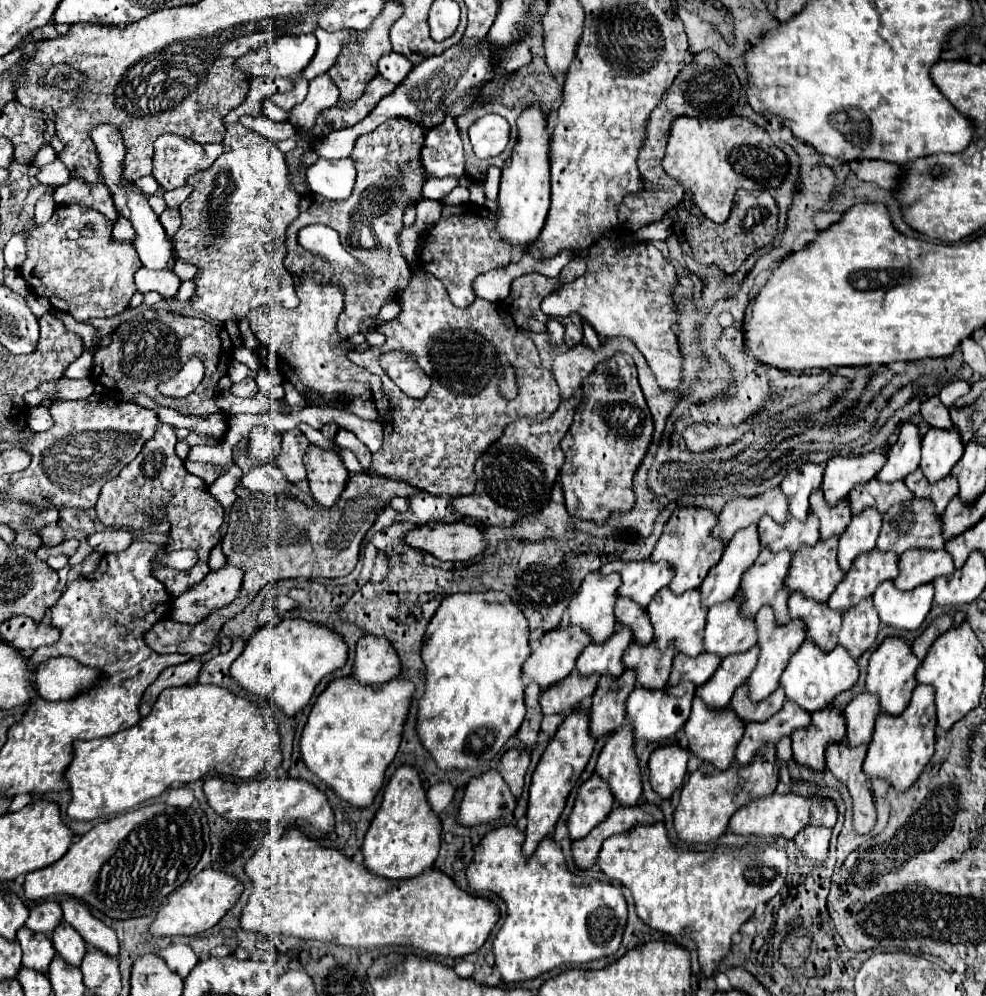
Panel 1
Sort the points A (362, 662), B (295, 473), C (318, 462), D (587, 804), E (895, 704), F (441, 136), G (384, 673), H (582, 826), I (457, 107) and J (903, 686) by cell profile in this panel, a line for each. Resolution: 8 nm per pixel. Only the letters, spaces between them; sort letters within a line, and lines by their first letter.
A G
B
C
D H
E J
F
I

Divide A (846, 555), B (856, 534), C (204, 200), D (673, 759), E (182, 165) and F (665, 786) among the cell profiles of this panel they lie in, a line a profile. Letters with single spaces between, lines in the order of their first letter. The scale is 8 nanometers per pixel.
A B
C
D F
E

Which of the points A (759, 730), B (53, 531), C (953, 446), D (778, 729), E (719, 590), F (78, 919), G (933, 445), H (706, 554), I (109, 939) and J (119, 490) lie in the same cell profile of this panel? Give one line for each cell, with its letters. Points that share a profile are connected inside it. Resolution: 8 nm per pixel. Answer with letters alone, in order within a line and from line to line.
A D
B
C G
E
F I
H
J

